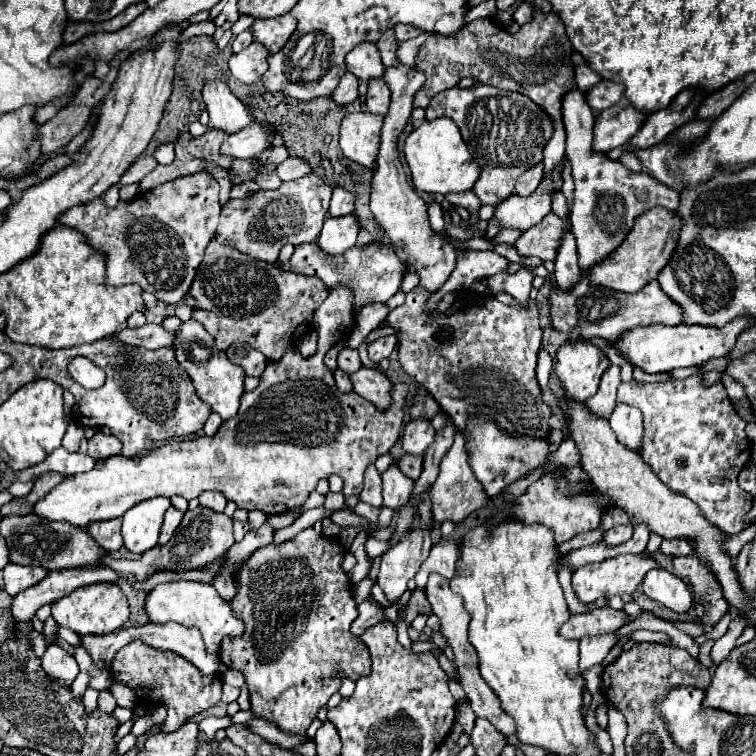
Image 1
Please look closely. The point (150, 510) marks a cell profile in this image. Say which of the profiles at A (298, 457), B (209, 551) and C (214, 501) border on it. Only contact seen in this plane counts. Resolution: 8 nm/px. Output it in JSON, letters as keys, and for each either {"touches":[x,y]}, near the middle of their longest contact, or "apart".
{"A":{"touches":[144,501]},"B":{"touches":[149,549]},"C":"apart"}

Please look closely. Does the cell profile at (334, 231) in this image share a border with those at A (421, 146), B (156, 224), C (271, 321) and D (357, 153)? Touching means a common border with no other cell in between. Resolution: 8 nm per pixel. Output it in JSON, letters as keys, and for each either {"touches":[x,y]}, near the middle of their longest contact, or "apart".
{"A":"apart","B":"apart","C":"apart","D":"apart"}

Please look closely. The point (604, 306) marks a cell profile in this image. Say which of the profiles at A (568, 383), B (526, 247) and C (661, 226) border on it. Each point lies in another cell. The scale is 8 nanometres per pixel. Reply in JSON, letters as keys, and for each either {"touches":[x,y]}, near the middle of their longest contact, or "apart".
{"A":{"touches":[586,339]},"B":"apart","C":{"touches":[616,289]}}

